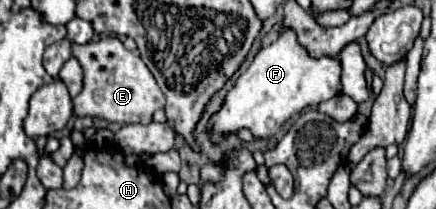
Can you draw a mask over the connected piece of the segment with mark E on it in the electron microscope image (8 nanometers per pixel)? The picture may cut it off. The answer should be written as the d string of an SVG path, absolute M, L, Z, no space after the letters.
M116 36L92 40L88 44L72 44L72 56L84 70L82 92L72 100L74 116L100 118L110 124L150 124L152 114L164 108L164 94L142 58L122 46Z

